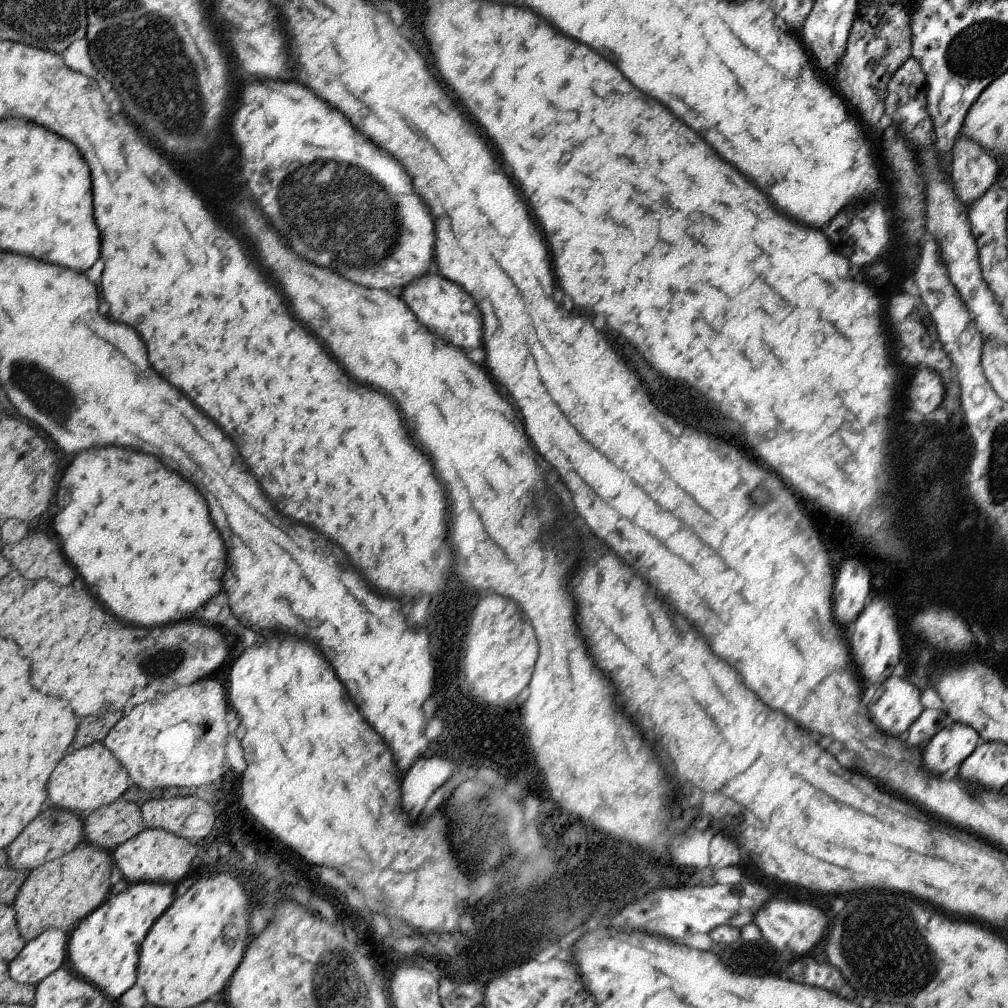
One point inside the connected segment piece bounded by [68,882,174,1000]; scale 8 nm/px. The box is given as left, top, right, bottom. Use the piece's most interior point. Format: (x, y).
(105, 947)

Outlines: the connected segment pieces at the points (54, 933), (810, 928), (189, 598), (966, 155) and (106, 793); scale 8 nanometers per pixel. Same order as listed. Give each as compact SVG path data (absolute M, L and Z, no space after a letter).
M52 928L28 941L27 947L9 963L8 970L16 983L37 986L60 969L64 958L66 934Z
M768 902L754 914L753 923L770 944L774 944L778 950L788 948L794 954L808 954L824 938L824 912L800 902Z
M106 446L106 448L90 448L86 452L78 452L72 460L72 464L66 468L64 476L58 482L58 490L56 490L56 504L58 504L58 514L54 516L54 526L56 532L60 534L62 540L62 550L68 556L68 560L76 566L78 574L86 580L88 588L94 592L96 596L104 602L104 606L114 612L118 618L134 624L138 622L140 626L162 626L162 624L170 624L170 622L178 622L184 618L190 618L198 608L202 608L210 598L214 598L220 592L220 582L222 582L222 574L224 574L224 564L226 564L226 550L224 550L224 542L218 534L218 530L214 528L210 514L208 514L208 504L204 500L204 496L190 484L186 482L182 476L178 476L176 472L168 470L156 456L152 454L142 454L142 452L134 452L128 448L120 448L120 446Z
M958 140L954 146L954 164L952 164L952 180L958 200L970 208L990 184L996 182L998 166L996 162L970 140Z
M103 742L92 743L64 756L64 764L60 764L60 768L56 768L56 776L52 776L50 805L68 808L72 812L88 816L100 807L114 803L122 792L126 792L126 784L128 772L123 764Z

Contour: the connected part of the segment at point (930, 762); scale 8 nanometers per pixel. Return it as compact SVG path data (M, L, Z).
M952 722L940 730L924 748L922 764L930 774L944 774L950 768L962 764L978 747L980 736L972 726Z

